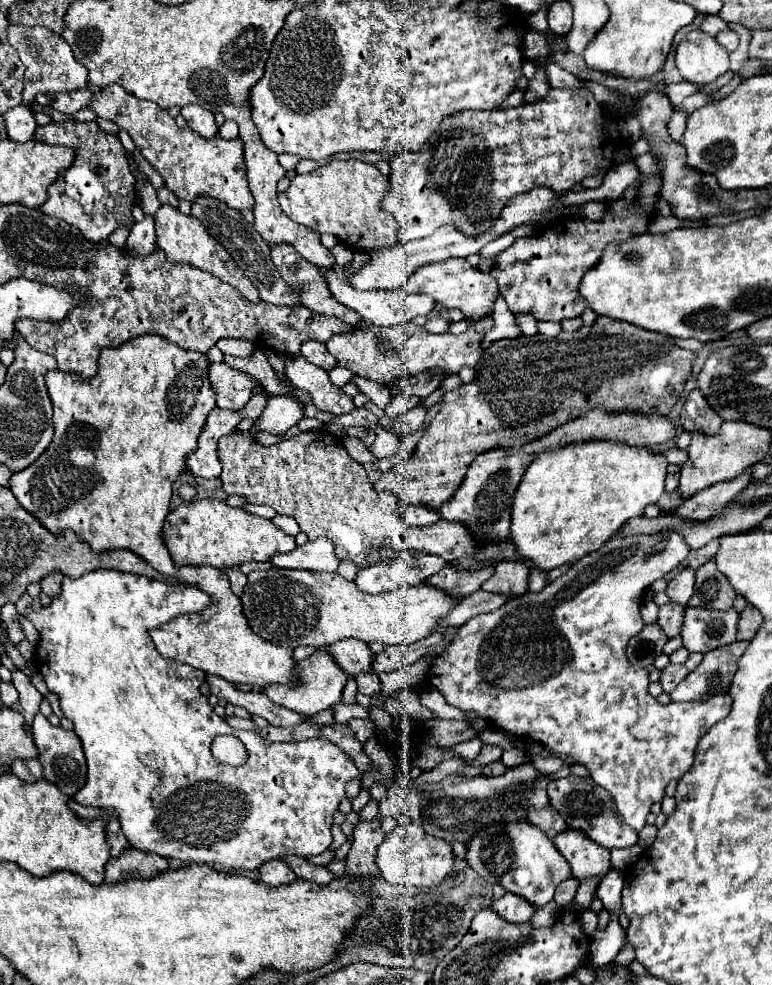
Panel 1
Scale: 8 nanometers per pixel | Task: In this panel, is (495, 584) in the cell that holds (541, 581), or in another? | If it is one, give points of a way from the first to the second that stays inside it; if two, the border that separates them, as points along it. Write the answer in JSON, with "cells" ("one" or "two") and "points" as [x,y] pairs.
{"cells":"two","points":[[523,562],[530,569],[530,580],[528,580],[528,592]]}

